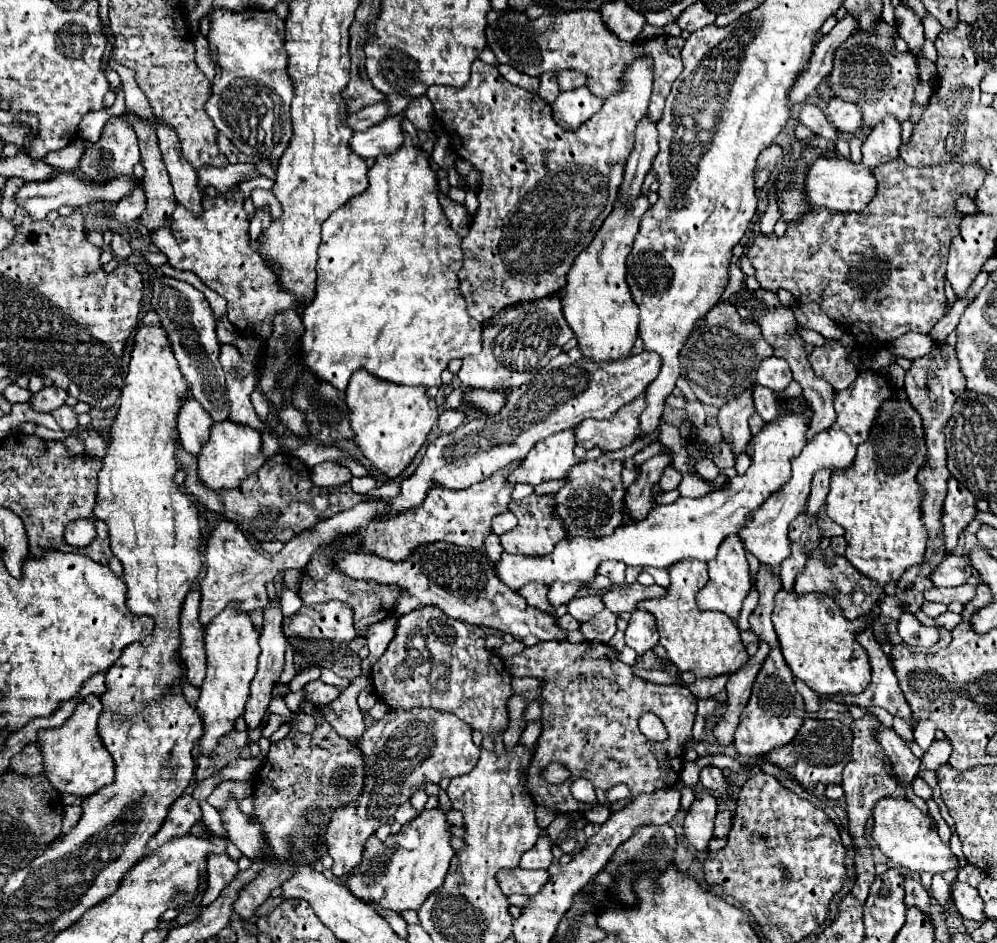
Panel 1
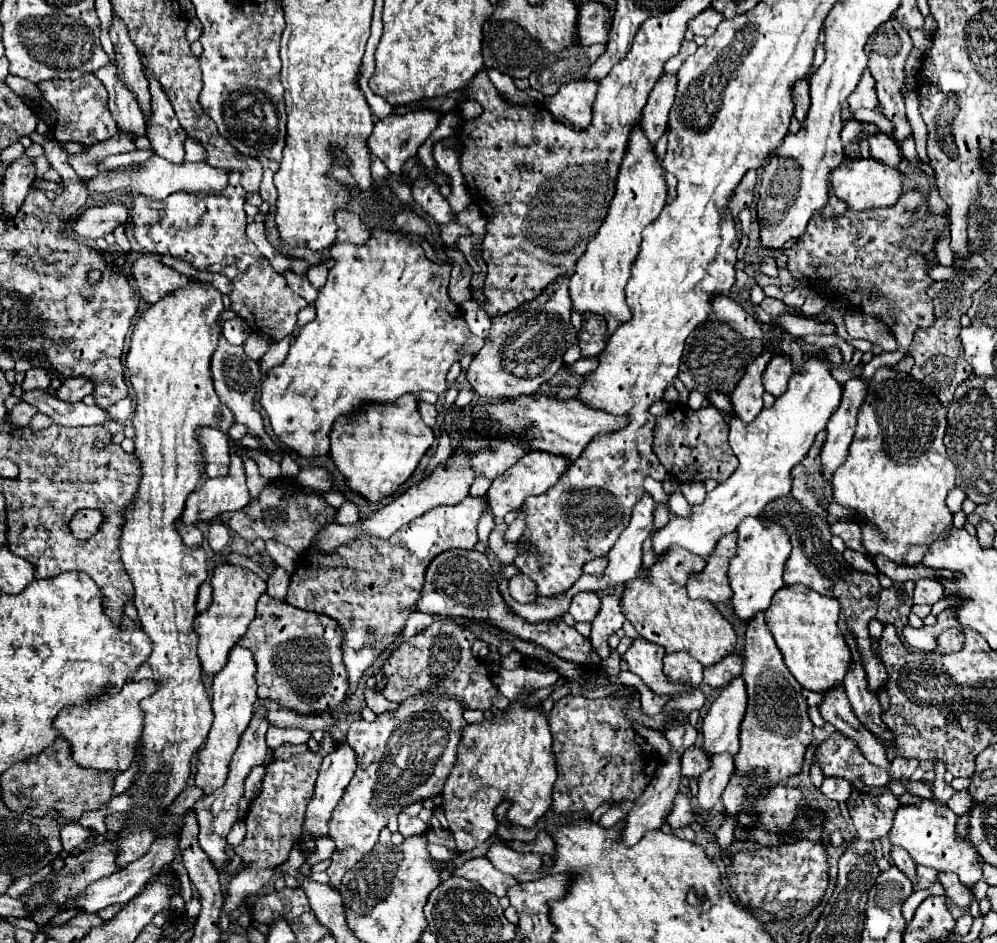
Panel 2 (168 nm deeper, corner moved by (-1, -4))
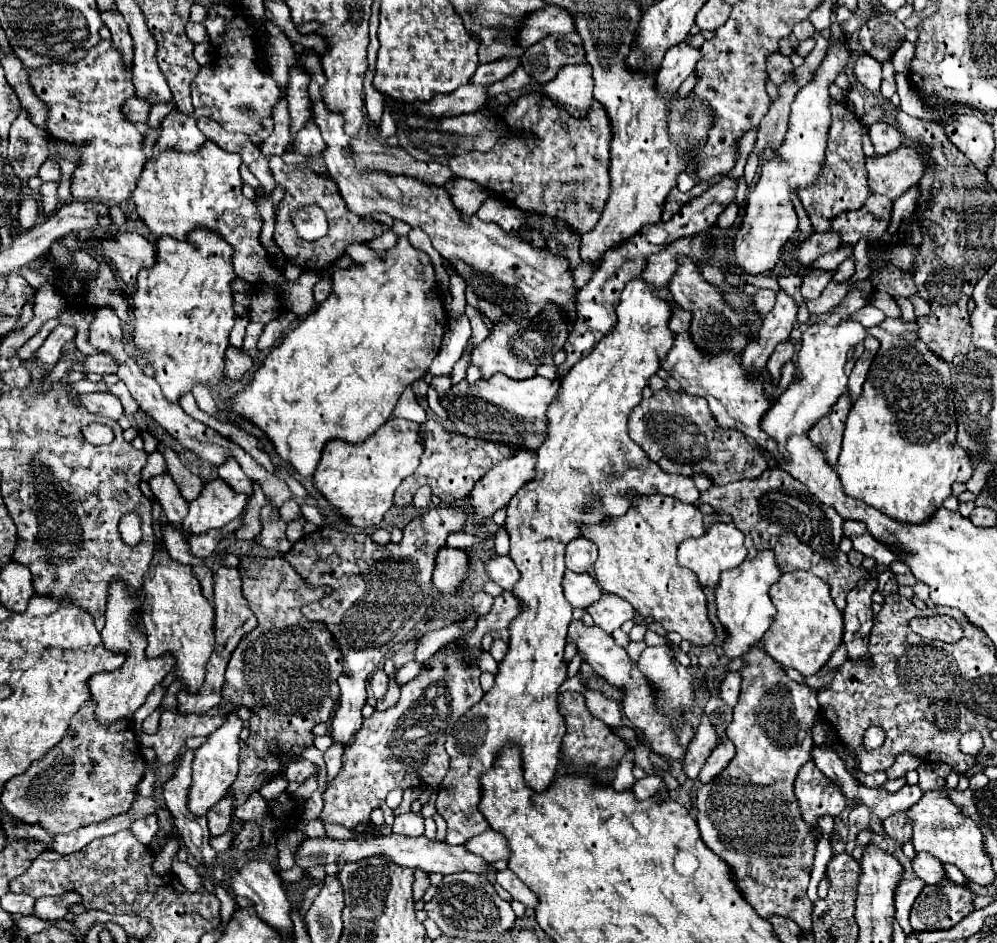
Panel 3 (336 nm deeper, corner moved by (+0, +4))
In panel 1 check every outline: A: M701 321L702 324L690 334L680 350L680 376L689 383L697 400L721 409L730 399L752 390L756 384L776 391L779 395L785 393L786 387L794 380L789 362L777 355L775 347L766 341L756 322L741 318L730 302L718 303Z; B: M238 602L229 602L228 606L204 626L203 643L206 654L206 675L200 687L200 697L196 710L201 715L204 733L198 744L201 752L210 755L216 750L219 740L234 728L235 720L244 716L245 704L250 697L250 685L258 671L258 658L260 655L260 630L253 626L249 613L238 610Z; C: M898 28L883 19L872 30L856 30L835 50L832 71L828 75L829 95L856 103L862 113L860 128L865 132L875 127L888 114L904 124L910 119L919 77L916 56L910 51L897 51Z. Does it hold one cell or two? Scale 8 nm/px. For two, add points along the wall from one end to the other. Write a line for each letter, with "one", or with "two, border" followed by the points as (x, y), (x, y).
A: two, border (776, 355), (768, 356), (758, 366), (755, 374), (757, 383)
B: one
C: one

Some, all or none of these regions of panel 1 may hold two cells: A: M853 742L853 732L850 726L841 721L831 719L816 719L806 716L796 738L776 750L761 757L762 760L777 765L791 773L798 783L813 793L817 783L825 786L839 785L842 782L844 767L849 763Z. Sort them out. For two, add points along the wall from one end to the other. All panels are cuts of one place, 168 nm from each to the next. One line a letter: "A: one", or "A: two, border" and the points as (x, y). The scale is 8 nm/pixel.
A: one

